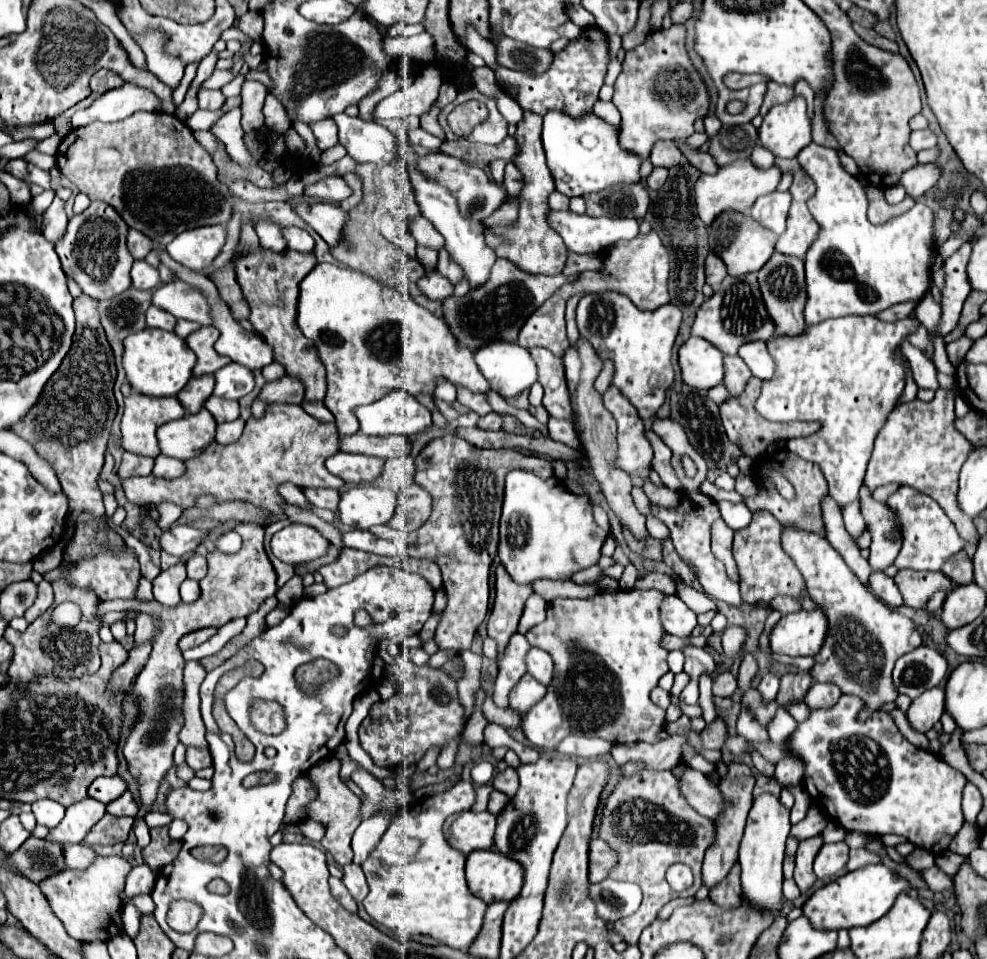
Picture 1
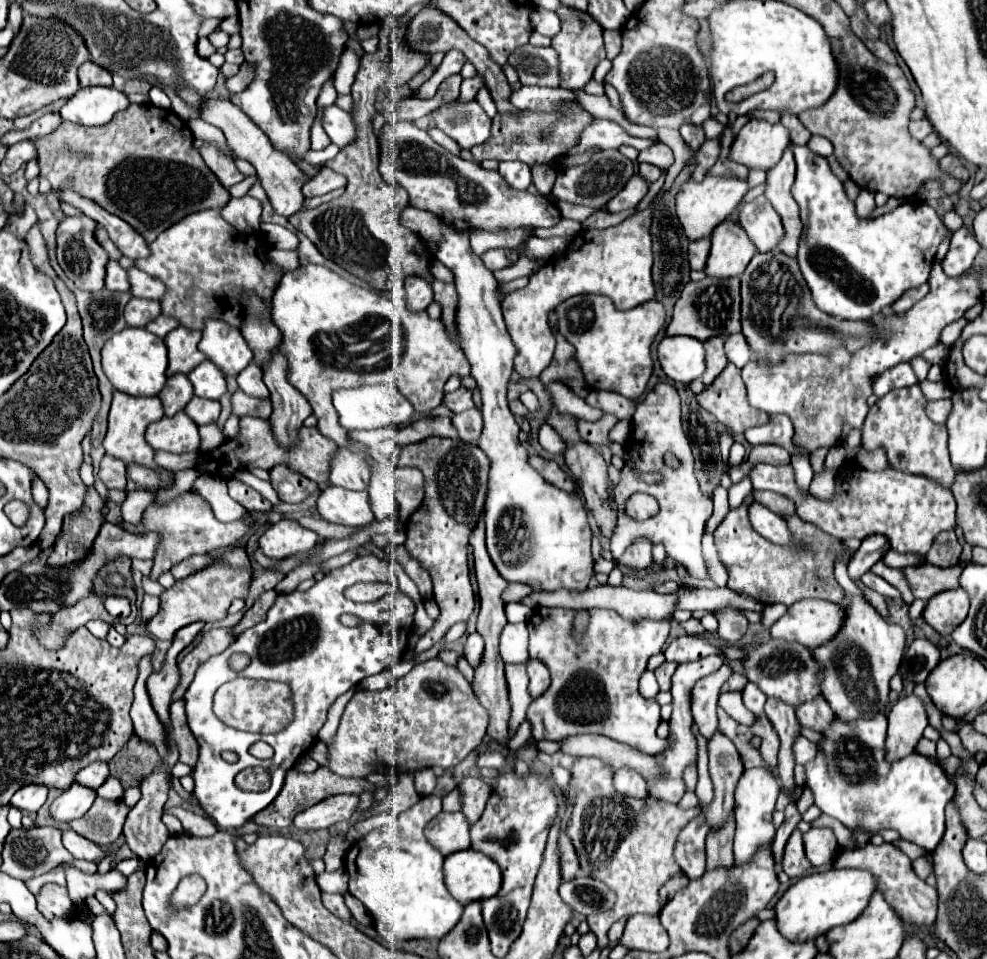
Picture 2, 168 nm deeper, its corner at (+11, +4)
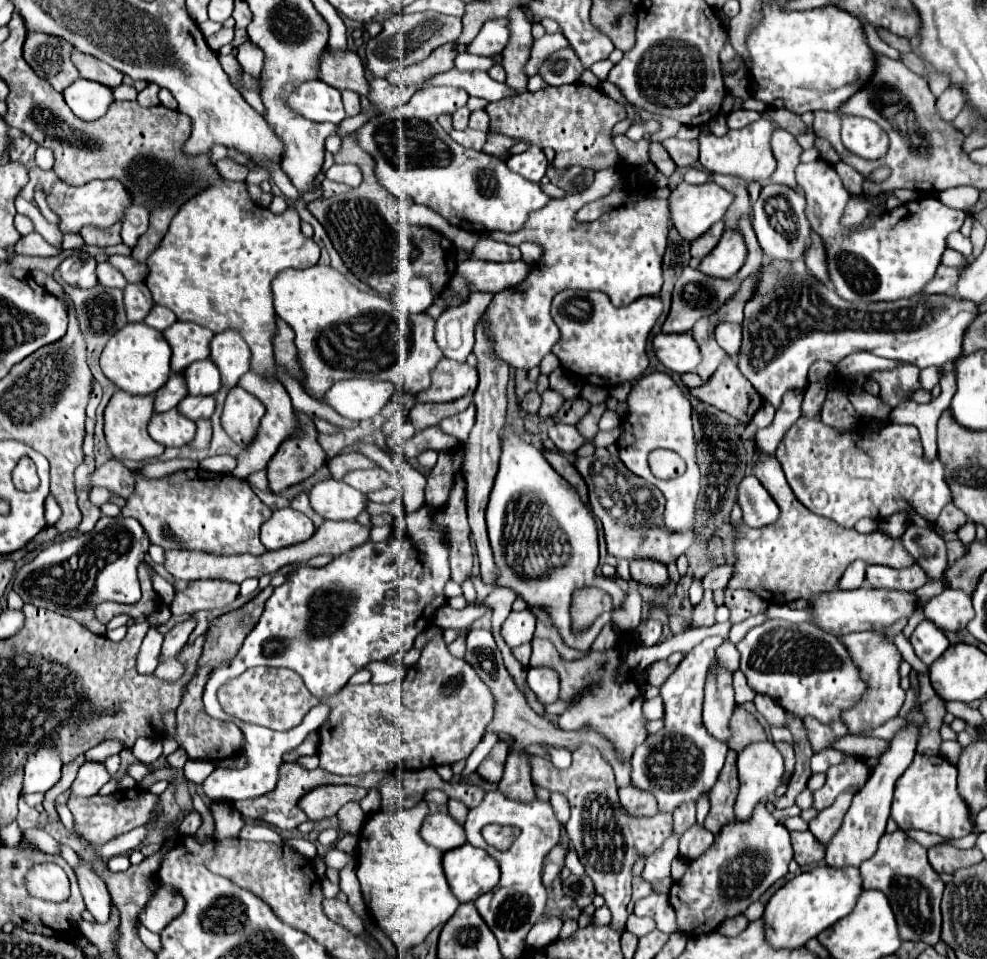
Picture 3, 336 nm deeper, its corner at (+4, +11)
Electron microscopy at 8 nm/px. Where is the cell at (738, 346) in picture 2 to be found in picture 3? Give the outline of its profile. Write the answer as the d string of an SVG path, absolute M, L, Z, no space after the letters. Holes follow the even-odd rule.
M719 323L719 327L715 329L715 339L717 343L733 357L739 355L741 351L741 325L735 325L735 323Z

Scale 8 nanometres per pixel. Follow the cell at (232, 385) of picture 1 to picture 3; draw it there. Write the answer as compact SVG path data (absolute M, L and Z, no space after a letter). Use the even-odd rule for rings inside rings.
M211 359L191 363L183 375L191 395L213 395L221 389L221 375Z

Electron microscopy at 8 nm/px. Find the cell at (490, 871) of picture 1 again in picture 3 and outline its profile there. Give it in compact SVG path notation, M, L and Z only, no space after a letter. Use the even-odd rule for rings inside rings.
M465 843L443 855L443 869L453 895L465 903L491 891L501 877L497 861L483 849Z

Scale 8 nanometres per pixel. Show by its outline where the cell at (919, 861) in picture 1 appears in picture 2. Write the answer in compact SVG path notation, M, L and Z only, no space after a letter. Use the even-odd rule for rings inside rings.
M868 844L866 848L860 850L848 850L842 852L836 862L836 868L860 868L868 870L876 878L876 890L882 892L886 902L900 914L902 922L906 928L912 928L912 932L920 932L926 926L932 926L936 920L936 908L938 908L938 894L936 888L928 886L924 880L920 880L914 870L912 870L912 860L894 844Z

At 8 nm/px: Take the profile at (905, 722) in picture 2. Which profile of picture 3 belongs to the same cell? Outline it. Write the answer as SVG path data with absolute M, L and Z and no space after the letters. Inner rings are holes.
M911 709L907 713L905 721L907 721L905 727L889 741L889 749L879 757L879 763L873 769L867 783L863 785L863 789L853 797L851 807L845 815L841 829L835 835L835 839L831 839L831 843L827 845L825 861L829 867L847 867L847 865L859 867L863 859L869 859L877 851L877 843L879 843L881 835L885 833L885 825L889 819L889 807L891 807L891 799L893 799L895 781L905 773L905 769L911 765L911 761L915 757L919 735L925 725L925 715L921 709Z

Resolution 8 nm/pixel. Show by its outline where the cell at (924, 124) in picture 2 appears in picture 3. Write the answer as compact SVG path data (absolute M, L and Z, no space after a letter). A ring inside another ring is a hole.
M945 89L945 93L937 99L937 113L947 123L951 123L961 113L963 107L965 107L963 93L955 89Z

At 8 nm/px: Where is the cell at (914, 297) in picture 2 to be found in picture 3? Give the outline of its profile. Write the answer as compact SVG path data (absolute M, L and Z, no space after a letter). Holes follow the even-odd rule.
M939 265L937 267L937 273L935 277L931 279L931 283L927 283L923 287L921 293L925 295L935 295L935 293L947 293L951 289L951 283L955 283L957 275L959 275L961 269L951 269L951 267L945 267L945 265Z

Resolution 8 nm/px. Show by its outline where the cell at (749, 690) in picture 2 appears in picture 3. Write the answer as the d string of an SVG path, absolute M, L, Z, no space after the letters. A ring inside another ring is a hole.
M755 695L755 707L757 711L767 719L769 725L785 725L785 719L783 719L783 707L779 707L779 703L775 703L771 697L767 695Z

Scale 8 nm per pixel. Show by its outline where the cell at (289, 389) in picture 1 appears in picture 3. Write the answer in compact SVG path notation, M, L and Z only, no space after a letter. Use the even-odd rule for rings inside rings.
M233 387L225 401L221 425L239 447L245 447L253 439L263 413L265 407L255 395L241 387Z

